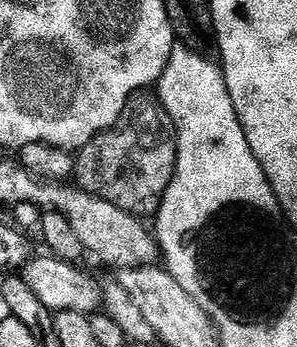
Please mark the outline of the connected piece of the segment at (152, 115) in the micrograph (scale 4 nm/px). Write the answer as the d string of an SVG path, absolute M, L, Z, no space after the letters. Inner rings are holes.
M153 91L134 93L116 125L91 139L75 157L75 181L83 191L142 219L160 211L176 169L177 129Z

